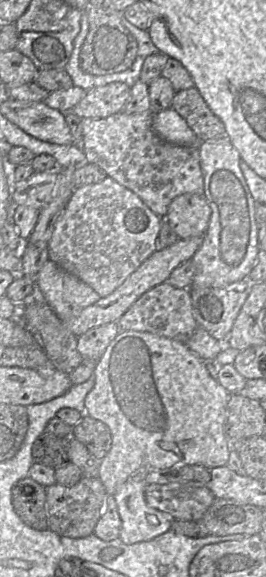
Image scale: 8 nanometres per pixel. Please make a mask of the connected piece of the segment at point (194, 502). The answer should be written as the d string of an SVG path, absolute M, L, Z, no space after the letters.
M197 481L148 484L145 489L148 506L179 521L198 522L214 499L211 491Z

